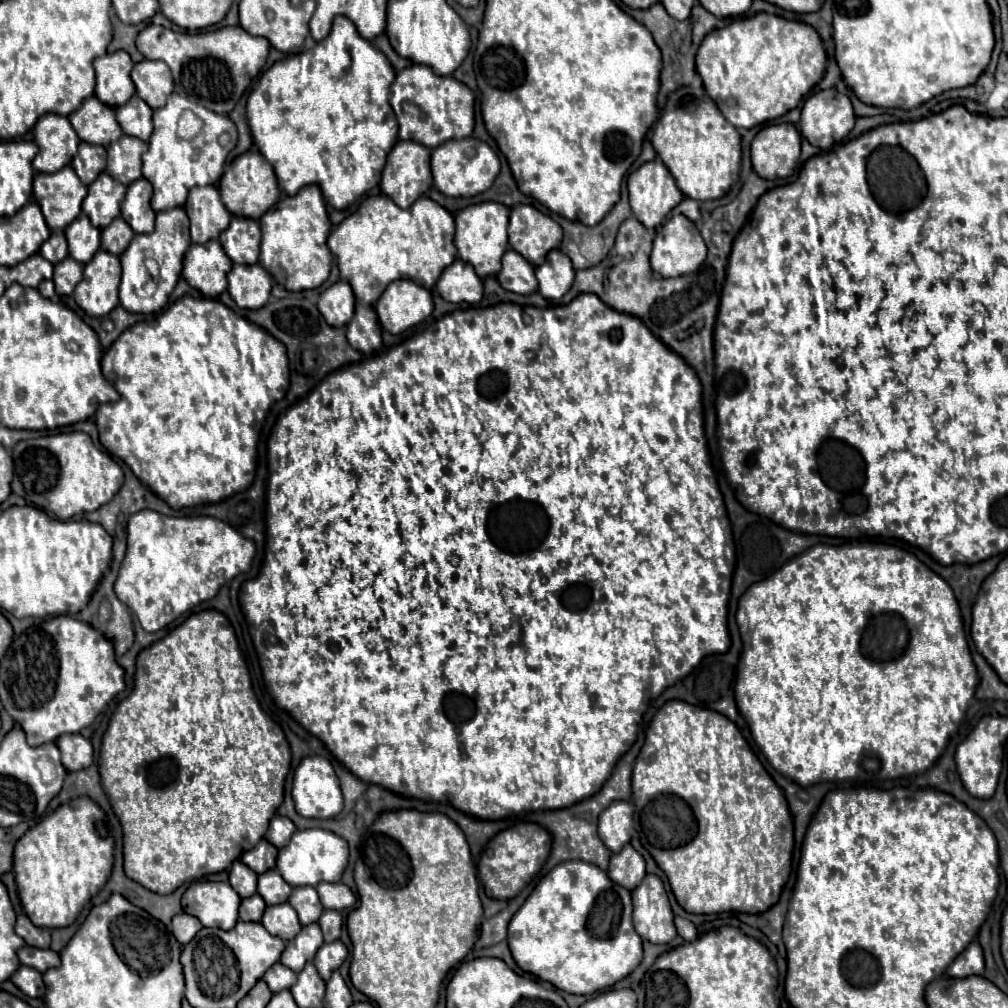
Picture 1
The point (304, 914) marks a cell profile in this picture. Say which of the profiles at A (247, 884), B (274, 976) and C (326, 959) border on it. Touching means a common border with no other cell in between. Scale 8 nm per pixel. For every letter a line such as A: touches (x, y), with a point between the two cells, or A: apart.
A: apart
B: apart
C: apart

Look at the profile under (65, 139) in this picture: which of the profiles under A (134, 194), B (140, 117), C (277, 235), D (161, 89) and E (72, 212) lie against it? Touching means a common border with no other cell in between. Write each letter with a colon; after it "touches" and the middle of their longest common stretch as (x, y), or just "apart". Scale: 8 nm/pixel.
A: apart
B: apart
C: apart
D: apart
E: touches (53, 172)

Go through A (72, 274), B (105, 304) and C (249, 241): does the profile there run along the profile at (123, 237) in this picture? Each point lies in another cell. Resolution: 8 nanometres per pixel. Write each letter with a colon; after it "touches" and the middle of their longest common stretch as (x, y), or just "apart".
A: apart
B: touches (109, 252)
C: apart

